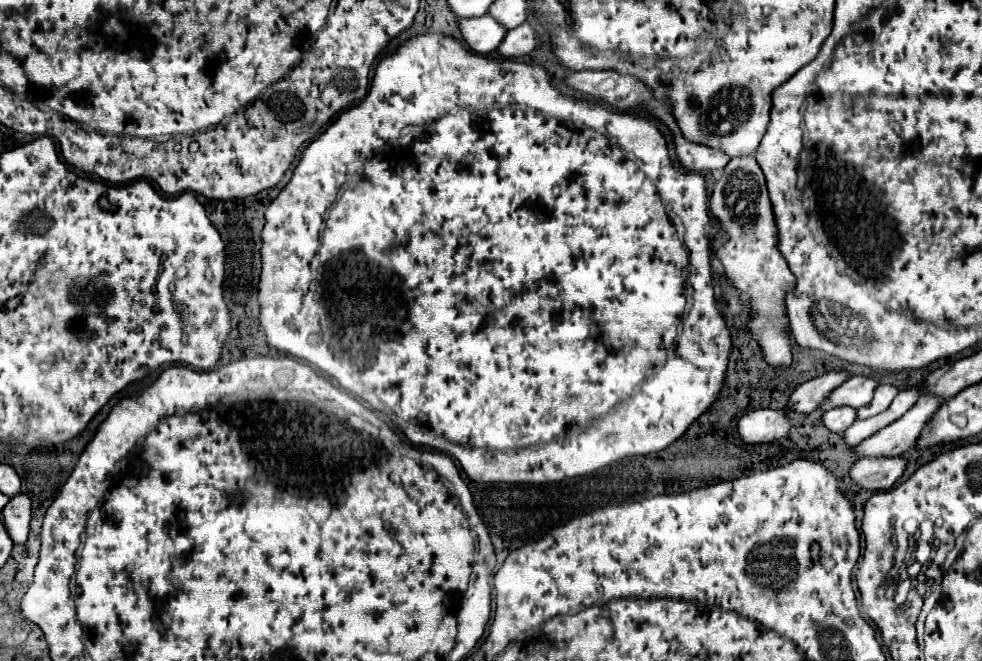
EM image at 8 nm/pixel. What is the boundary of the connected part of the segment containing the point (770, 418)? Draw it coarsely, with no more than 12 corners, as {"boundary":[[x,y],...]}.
{"boundary":[[754,410],[738,422],[750,444],[784,438],[792,422],[784,410]]}

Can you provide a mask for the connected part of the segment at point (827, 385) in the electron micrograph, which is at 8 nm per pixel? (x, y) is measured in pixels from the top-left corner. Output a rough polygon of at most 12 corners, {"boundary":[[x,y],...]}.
{"boundary":[[830,370],[794,388],[790,410],[808,414],[850,378]]}

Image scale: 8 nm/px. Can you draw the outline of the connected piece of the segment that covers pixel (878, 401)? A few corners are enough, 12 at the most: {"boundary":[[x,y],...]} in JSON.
{"boundary":[[880,384],[872,404],[858,410],[858,418],[870,418],[892,404],[896,386]]}

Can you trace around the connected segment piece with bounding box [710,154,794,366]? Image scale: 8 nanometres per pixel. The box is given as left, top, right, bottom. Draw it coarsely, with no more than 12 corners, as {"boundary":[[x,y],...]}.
{"boundary":[[754,154],[728,162],[710,210],[730,234],[716,256],[750,296],[748,330],[772,366],[792,362],[776,248]]}

